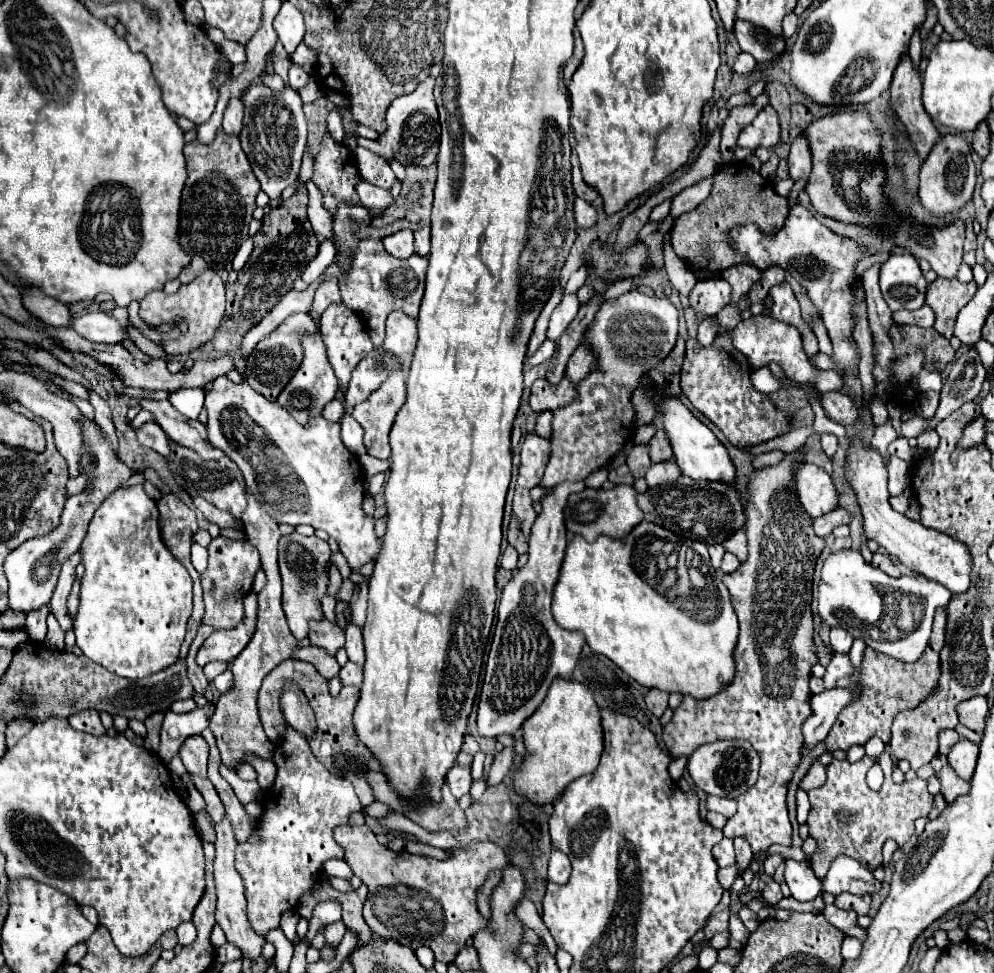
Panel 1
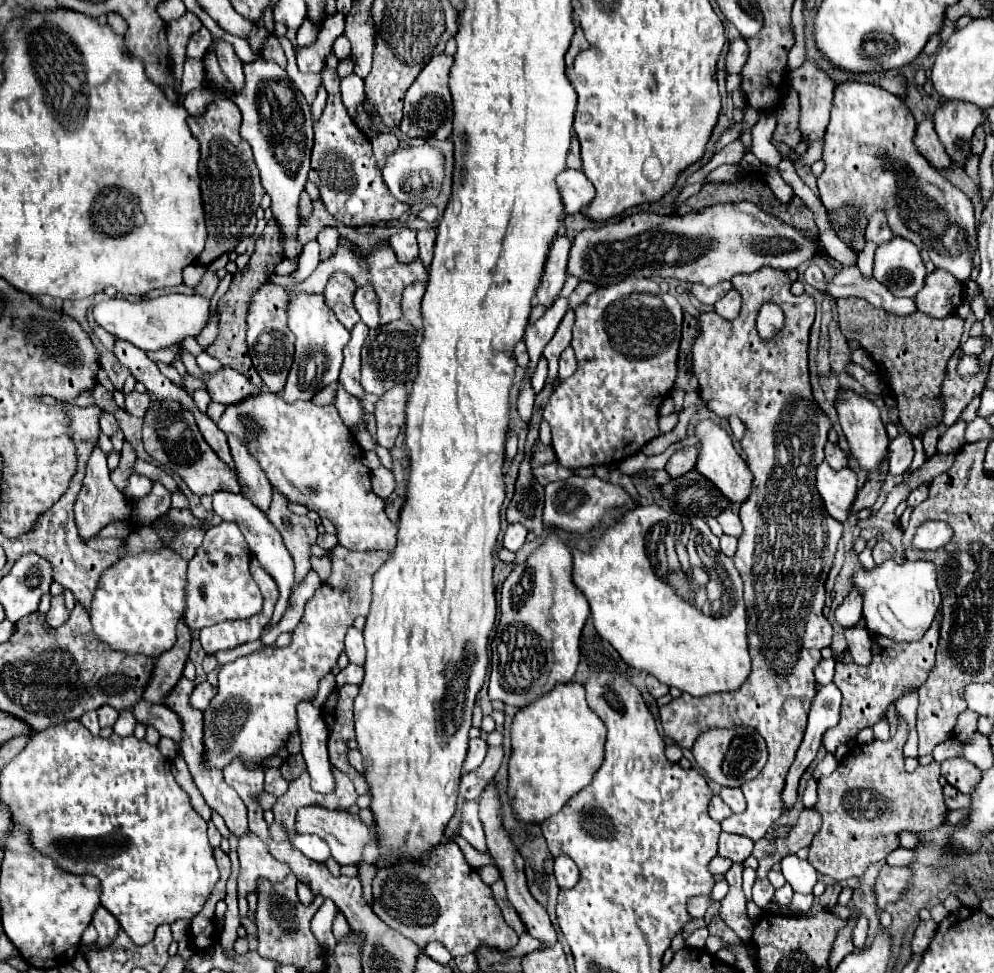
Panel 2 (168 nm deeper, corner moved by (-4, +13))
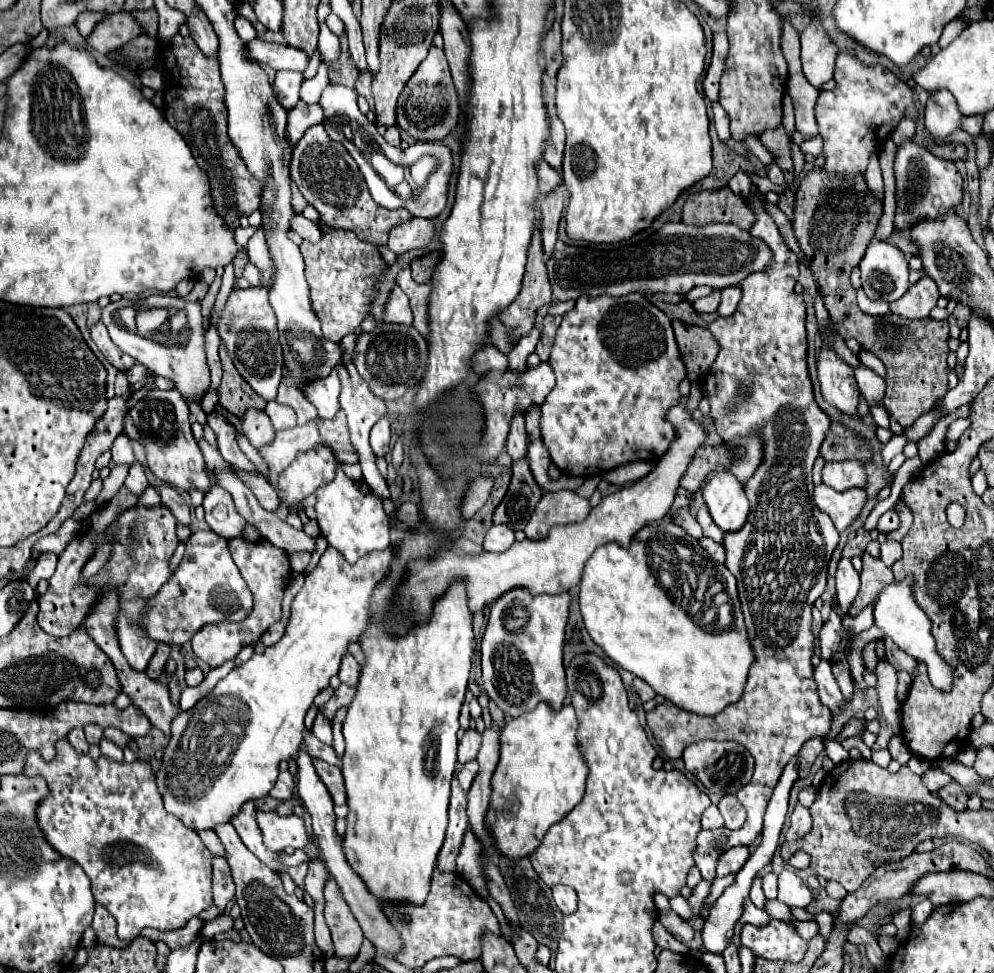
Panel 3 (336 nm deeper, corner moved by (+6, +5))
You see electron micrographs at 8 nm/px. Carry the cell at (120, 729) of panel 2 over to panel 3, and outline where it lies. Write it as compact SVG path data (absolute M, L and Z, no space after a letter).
M103 739L101 741L101 755L103 757L107 757L107 759L113 759L113 761L123 761L123 749L119 749L117 745L113 745L111 741L107 741L107 739Z

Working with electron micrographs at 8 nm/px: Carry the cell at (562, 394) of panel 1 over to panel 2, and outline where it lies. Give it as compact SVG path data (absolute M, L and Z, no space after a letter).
M541 357L535 371L533 371L533 375L531 375L531 387L533 387L535 393L539 393L543 389L545 379L547 379L547 361Z

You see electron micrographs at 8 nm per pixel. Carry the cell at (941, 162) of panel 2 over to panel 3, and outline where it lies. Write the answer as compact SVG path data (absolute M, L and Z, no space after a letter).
M905 141L895 157L895 179L897 179L897 211L895 229L909 229L919 219L939 219L955 211L963 199L963 179L953 161L945 161L929 153L925 147Z

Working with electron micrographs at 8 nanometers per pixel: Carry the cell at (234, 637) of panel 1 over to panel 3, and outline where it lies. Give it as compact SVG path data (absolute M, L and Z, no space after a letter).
M229 539L229 551L231 557L235 561L235 565L239 567L247 587L253 593L253 611L239 623L229 623L229 621L221 621L221 623L207 623L205 627L201 627L201 631L197 631L191 639L193 643L193 651L199 659L203 659L209 667L221 667L223 663L235 659L235 655L245 647L255 643L257 639L261 639L261 635L277 621L281 621L283 617L283 609L281 609L281 601L283 601L283 591L287 587L289 581L289 557L285 551L273 547L269 541L257 541L257 543L249 543L245 539Z

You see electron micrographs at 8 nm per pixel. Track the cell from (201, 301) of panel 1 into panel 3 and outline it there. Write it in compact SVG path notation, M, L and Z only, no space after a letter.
M249 409L241 423L243 423L243 433L245 433L245 437L249 439L249 443L251 443L255 449L259 449L259 447L263 447L265 443L271 443L271 441L273 441L275 429L273 429L273 425L271 425L271 421L269 421L269 417L267 417L265 413Z

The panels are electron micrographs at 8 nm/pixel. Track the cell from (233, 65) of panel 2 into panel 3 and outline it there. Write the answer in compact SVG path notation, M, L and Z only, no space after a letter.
M197 7L197 11L193 11L193 15L187 17L187 27L191 31L193 41L199 45L199 49L205 55L217 55L217 35L209 23L209 19L205 17L205 13Z

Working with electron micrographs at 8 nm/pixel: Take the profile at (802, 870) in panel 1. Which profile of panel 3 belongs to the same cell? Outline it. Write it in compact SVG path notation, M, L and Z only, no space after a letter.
M783 871L779 875L779 901L783 901L789 907L803 907L807 909L813 903L813 893L805 885L801 877L797 877L793 871Z

